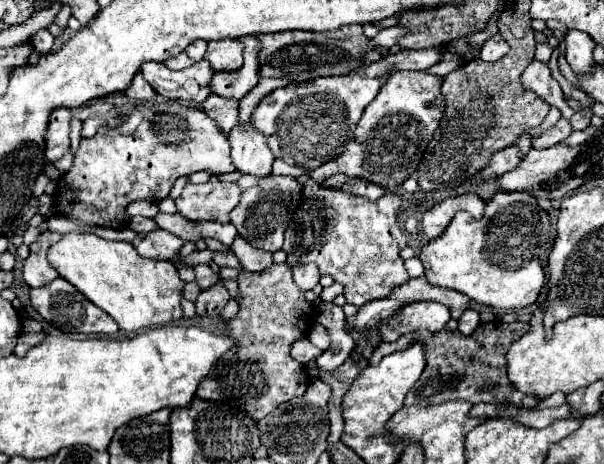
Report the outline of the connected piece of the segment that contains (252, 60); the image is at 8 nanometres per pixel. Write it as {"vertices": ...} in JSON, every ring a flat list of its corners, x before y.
{"vertices":[[242,37,240,41,244,43,244,65,236,71,222,71,212,77,212,93,216,95,242,99,260,79,260,41,256,37]]}

